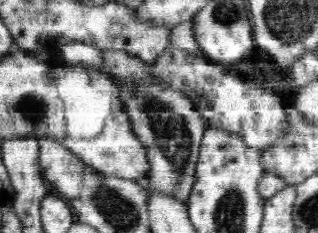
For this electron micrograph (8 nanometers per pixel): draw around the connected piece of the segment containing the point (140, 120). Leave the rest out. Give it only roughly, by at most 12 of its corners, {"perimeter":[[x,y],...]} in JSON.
{"perimeter":[[57,43],[62,64],[104,67],[145,145],[155,195],[188,205],[205,119],[143,61]]}

